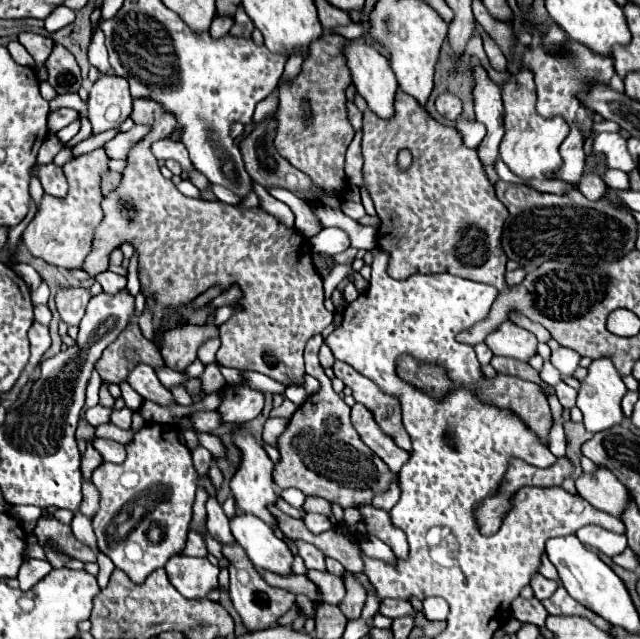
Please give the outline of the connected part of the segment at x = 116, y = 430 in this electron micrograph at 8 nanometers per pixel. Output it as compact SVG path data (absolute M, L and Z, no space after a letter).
M134 413L134 422L129 430L123 430L111 422L99 425L96 428L95 435L98 438L106 438L114 440L122 445L126 445L129 443L134 434L138 432L141 427L145 424L144 419L138 415L138 413Z

